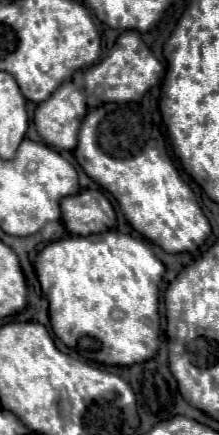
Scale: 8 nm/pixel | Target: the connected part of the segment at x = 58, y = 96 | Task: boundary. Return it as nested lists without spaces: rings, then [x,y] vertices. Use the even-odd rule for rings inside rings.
[[[65,82],[49,100],[37,106],[33,120],[45,144],[59,150],[73,150],[85,112],[85,92],[73,82]]]

